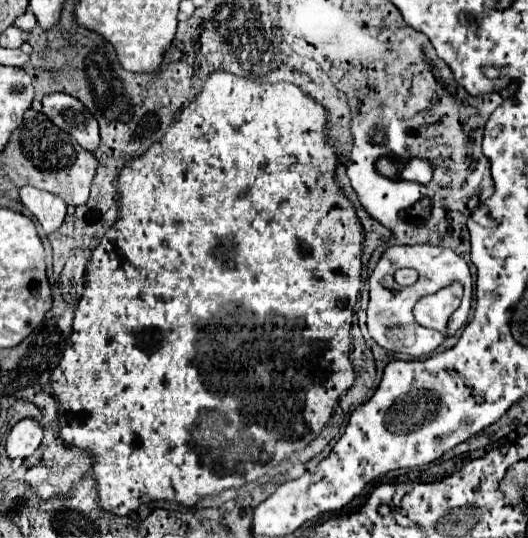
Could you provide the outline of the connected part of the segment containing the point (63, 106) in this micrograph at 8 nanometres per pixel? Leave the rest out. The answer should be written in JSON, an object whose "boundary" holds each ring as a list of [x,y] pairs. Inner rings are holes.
{"boundary":[[[50,93],[42,99],[42,111],[62,131],[72,135],[86,151],[96,151],[100,145],[100,129],[94,115],[72,95]]]}

